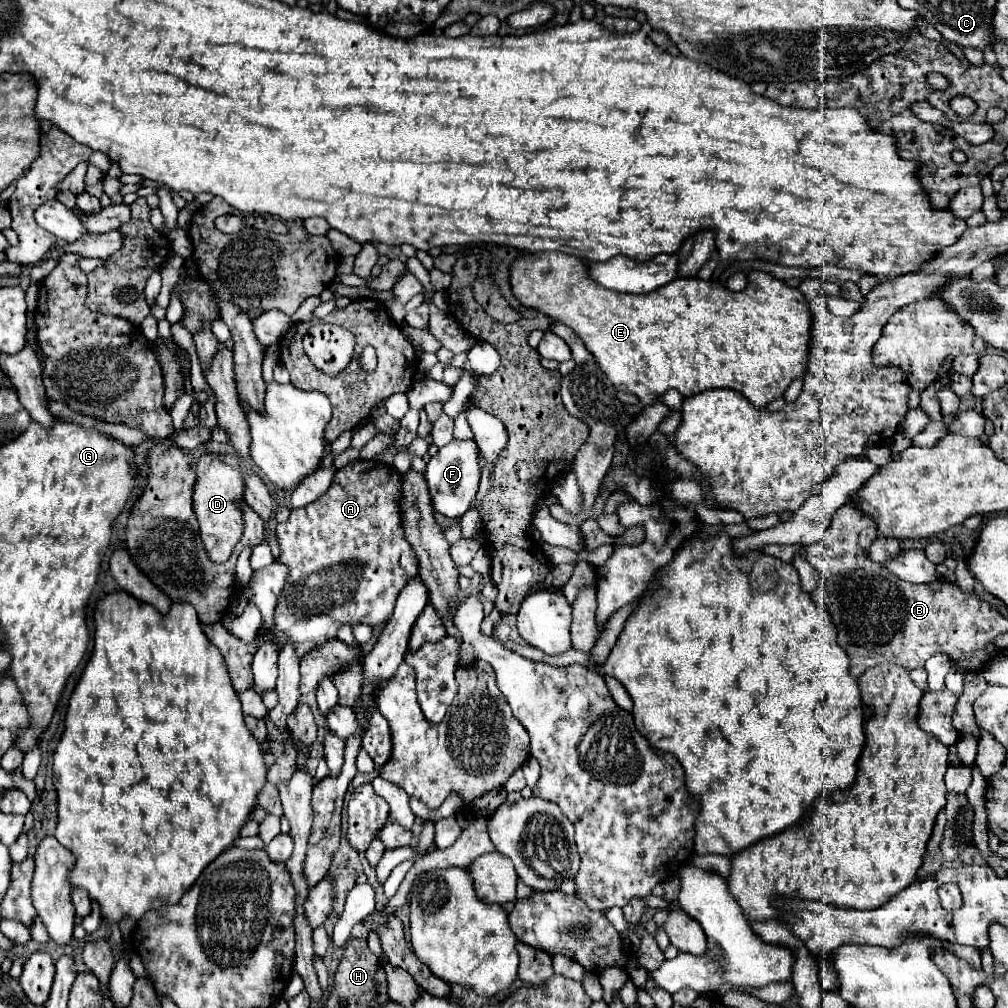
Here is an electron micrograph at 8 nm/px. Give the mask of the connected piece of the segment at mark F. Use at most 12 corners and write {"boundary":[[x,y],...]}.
{"boundary":[[452,440],[426,464],[438,514],[460,518],[480,484],[476,444]]}

